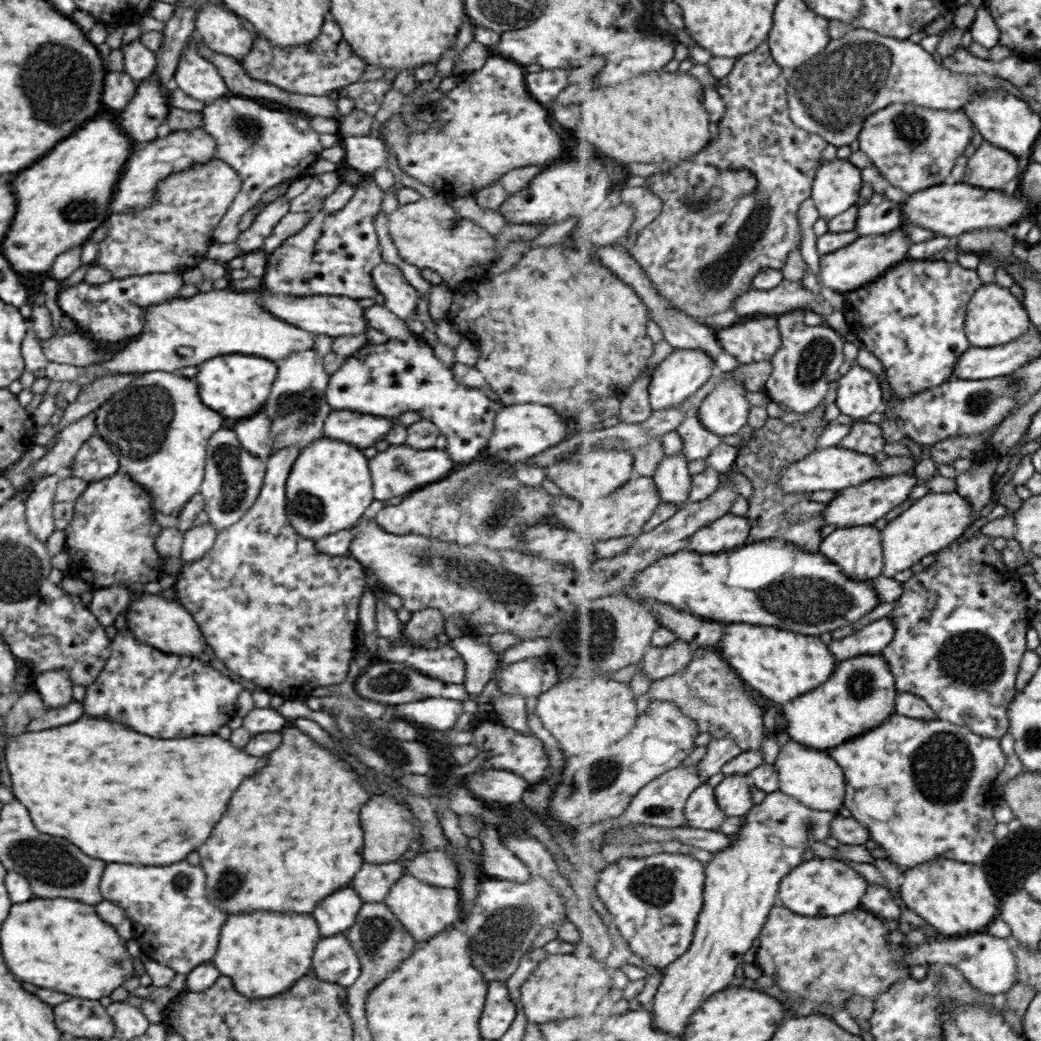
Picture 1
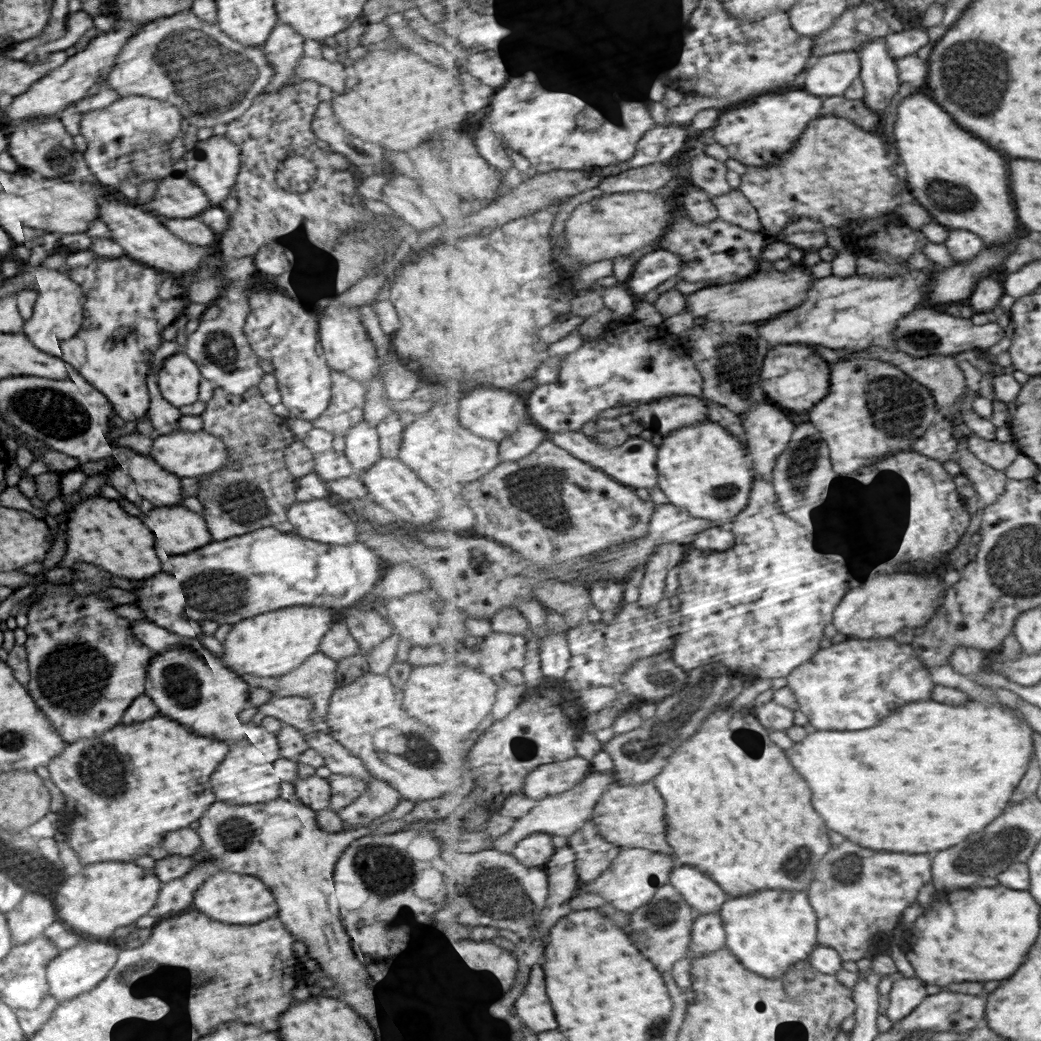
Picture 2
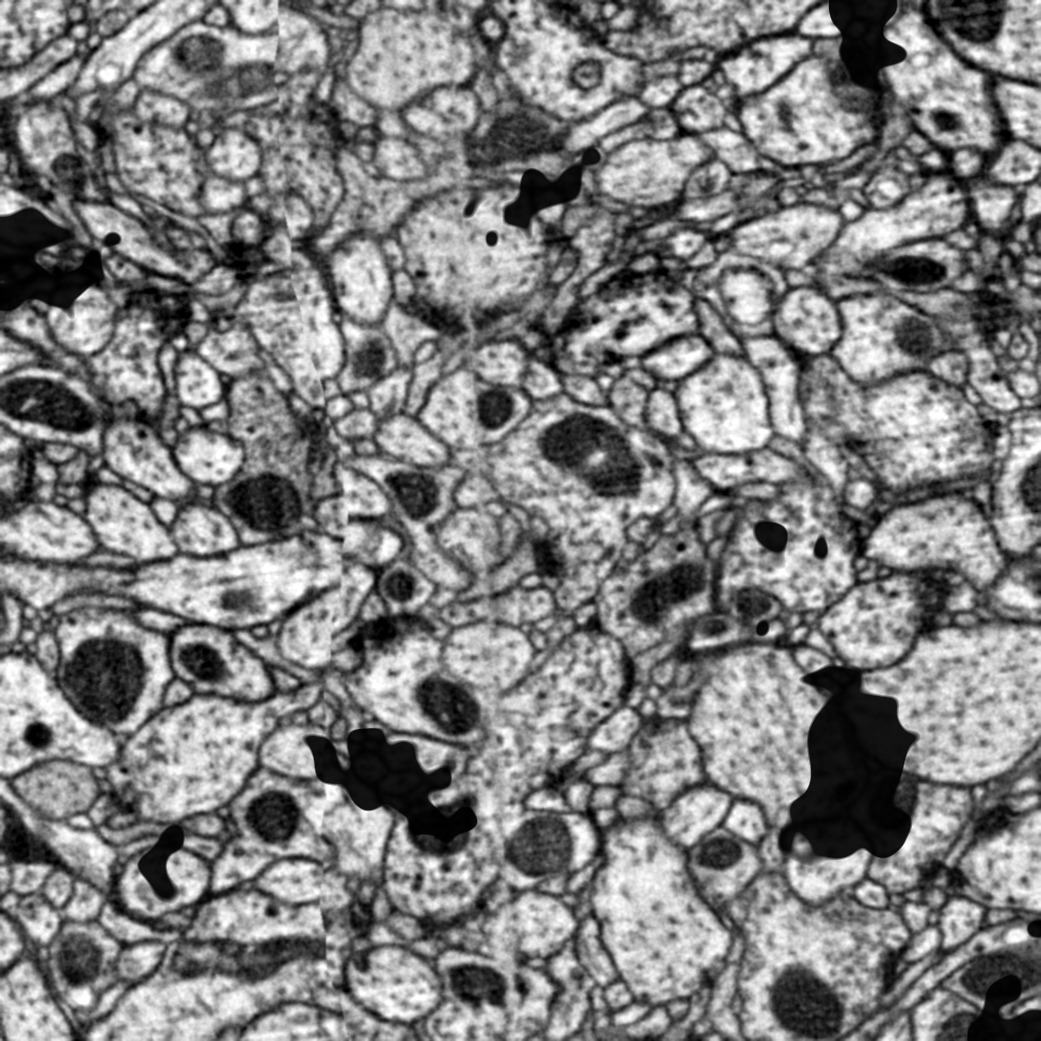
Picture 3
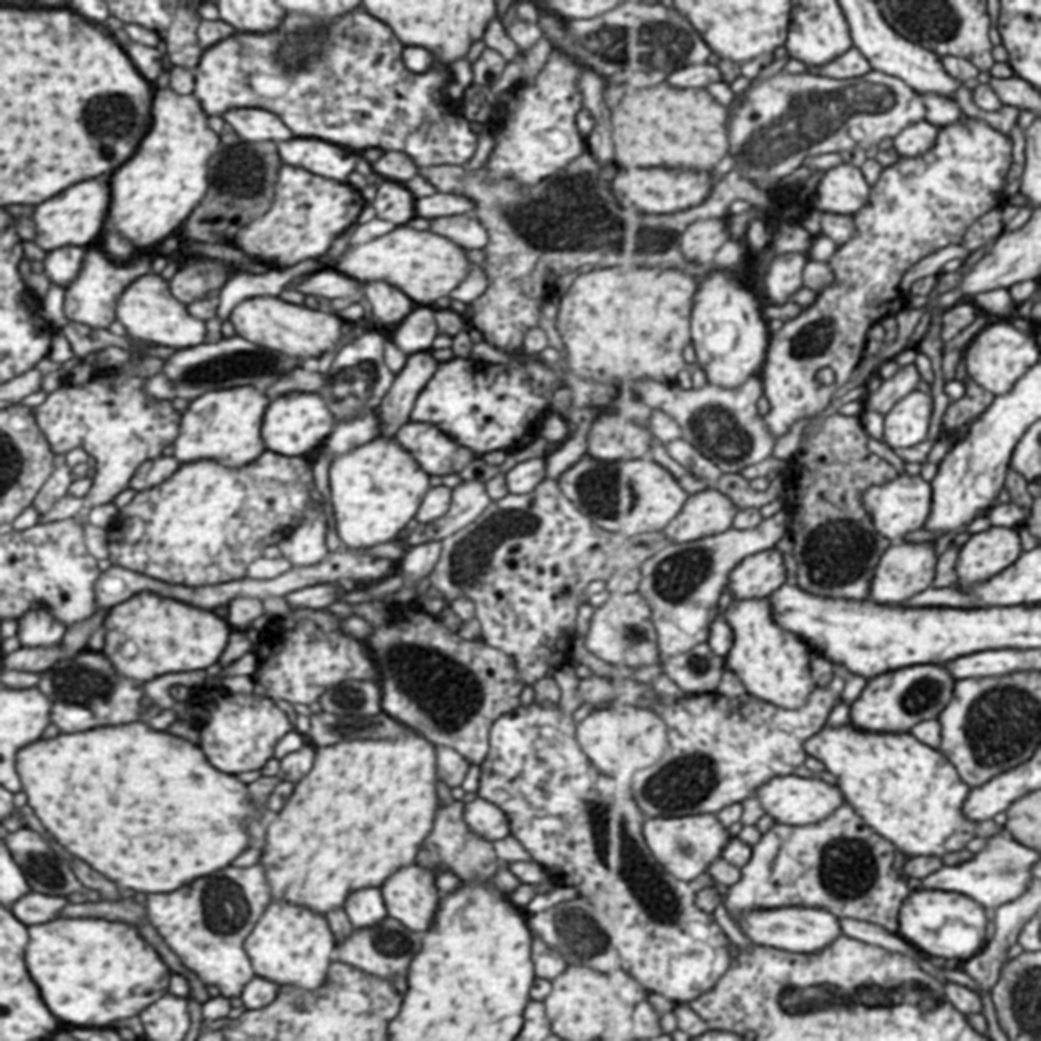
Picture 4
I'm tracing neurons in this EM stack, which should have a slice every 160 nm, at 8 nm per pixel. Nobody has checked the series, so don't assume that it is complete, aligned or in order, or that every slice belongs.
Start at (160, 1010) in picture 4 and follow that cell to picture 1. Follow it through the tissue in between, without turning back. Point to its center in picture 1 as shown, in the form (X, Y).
(128, 1023)

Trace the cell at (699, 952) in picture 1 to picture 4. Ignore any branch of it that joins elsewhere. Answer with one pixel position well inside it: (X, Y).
(844, 867)

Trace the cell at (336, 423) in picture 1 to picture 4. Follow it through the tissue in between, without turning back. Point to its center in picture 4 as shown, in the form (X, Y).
(437, 456)

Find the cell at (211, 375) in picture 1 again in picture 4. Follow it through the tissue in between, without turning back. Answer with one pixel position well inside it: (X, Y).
(292, 424)

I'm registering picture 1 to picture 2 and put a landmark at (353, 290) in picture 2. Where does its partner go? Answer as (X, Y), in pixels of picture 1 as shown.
(682, 300)

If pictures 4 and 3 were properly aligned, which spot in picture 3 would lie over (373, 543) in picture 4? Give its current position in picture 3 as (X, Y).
(726, 446)

